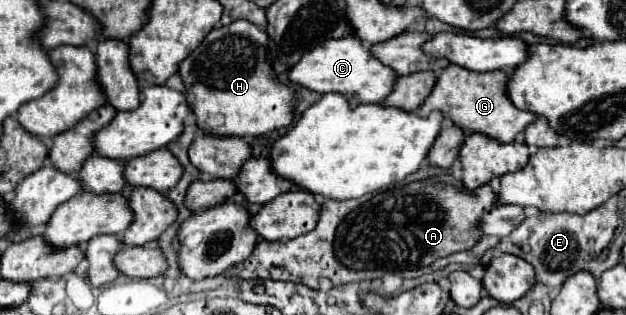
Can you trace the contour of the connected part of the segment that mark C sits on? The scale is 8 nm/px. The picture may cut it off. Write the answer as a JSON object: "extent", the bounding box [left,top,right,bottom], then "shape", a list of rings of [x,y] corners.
{"extent":[288,35,394,105],"shape":[[[352,35],[320,43],[318,47],[302,55],[302,59],[288,73],[288,79],[296,85],[302,85],[316,93],[340,93],[356,105],[382,103],[382,99],[392,91],[394,77],[394,71],[390,71],[390,67],[382,67],[382,63],[378,63],[378,59],[370,55],[368,45],[358,43],[358,39],[354,39]]]}

